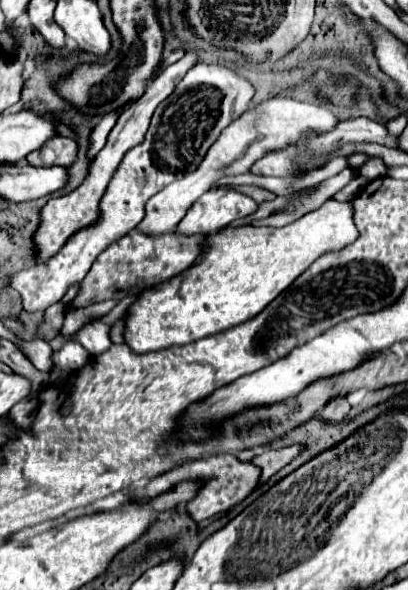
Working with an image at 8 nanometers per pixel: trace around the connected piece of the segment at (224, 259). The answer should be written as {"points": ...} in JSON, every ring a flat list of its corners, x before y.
{"points":[[326,201,316,211,310,211,284,227,254,227,238,225,232,231,220,231,208,235,202,241,202,261,188,267,184,273,148,287,138,293,136,301,130,303,124,317,124,343,134,353,168,349,172,345,186,345,208,335,216,335,224,329,236,327,252,317,256,317,274,297,278,297,304,269,308,269,320,255,328,251,338,251,358,239,358,231,352,221,352,203]]}

